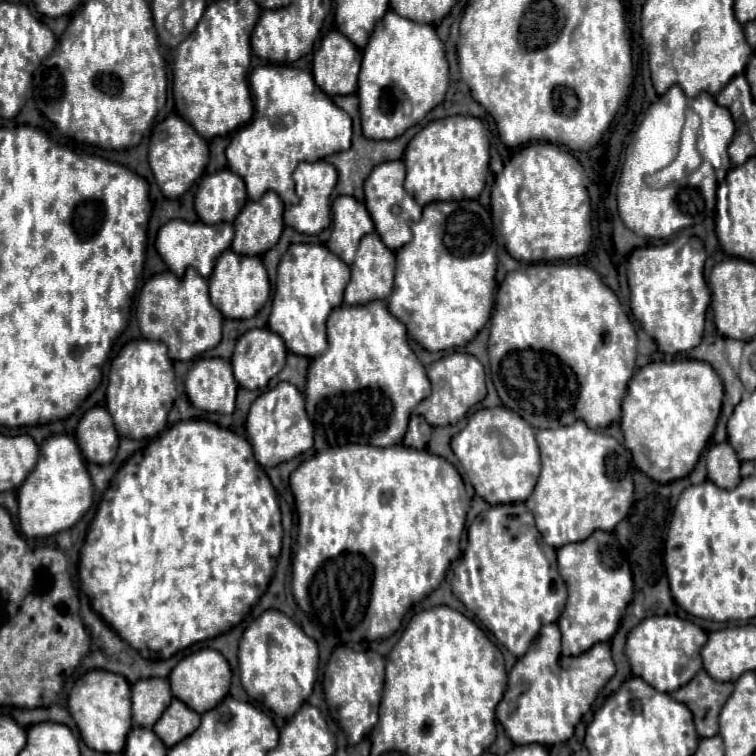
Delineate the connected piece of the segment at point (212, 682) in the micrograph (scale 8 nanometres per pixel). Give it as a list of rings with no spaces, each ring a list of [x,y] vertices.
[[[205,648],[205,650],[199,650],[195,654],[183,658],[173,668],[173,672],[169,676],[169,684],[171,684],[171,692],[175,698],[183,700],[191,710],[203,714],[203,712],[209,712],[211,708],[215,708],[215,704],[219,704],[219,700],[223,700],[225,694],[229,692],[231,668],[217,650]]]

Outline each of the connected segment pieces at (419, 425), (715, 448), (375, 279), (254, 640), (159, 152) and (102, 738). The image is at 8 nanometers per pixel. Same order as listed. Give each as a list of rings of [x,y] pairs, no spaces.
[[[413,414],[409,420],[409,430],[403,438],[403,444],[409,448],[425,450],[429,438],[431,438],[431,426],[419,414]]]
[[[729,442],[713,444],[705,452],[705,460],[707,460],[707,470],[709,470],[709,480],[715,482],[719,488],[731,490],[739,484],[741,462],[737,460],[735,450],[729,446]]]
[[[367,234],[357,250],[357,258],[351,266],[351,280],[345,288],[345,304],[367,304],[371,300],[383,300],[393,290],[395,254],[379,240],[379,236]]]
[[[279,610],[263,612],[241,636],[239,678],[247,694],[289,720],[307,702],[317,674],[317,642]]]
[[[171,114],[161,124],[155,126],[149,144],[149,166],[165,198],[175,200],[183,196],[195,184],[195,180],[205,172],[207,162],[209,162],[207,142],[181,116]]]
[[[91,670],[75,682],[69,694],[69,712],[89,748],[105,754],[119,754],[127,740],[127,732],[131,730],[131,686],[119,674]]]

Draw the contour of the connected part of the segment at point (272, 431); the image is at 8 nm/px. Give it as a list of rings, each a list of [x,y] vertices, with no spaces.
[[[279,382],[275,388],[263,392],[253,402],[245,428],[255,452],[255,460],[263,468],[287,462],[313,446],[313,424],[305,412],[305,398],[291,382]]]

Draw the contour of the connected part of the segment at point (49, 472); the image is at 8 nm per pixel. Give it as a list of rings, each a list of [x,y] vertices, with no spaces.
[[[49,436],[39,450],[39,462],[19,488],[19,526],[25,536],[45,538],[71,528],[91,506],[93,484],[75,438]]]

